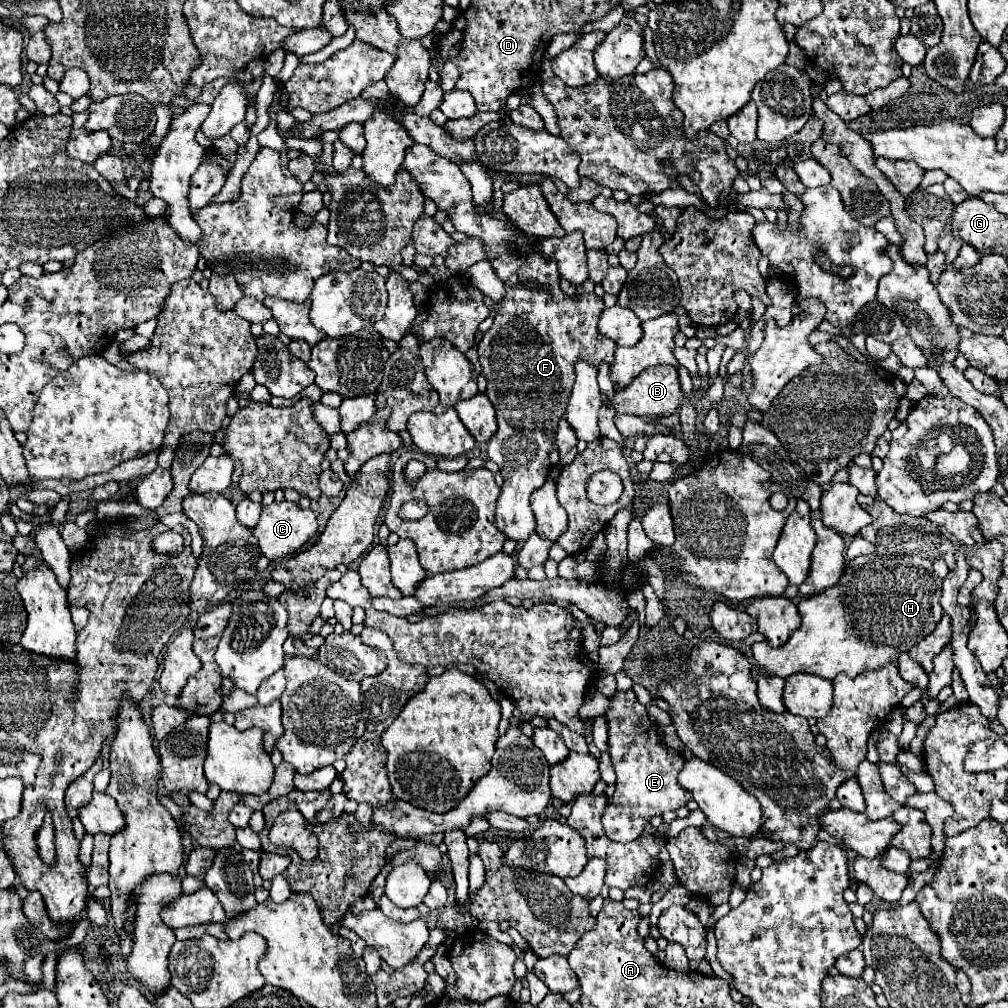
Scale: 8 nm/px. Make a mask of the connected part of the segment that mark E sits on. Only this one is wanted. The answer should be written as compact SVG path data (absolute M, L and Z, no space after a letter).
M633 689L619 691L611 697L607 719L609 755L617 773L617 791L607 799L601 823L611 841L627 843L643 833L651 817L663 815L665 811L677 811L679 807L687 805L691 791L685 791L677 781L677 775L685 765L685 757L661 741L659 727L651 721L647 709L637 701Z

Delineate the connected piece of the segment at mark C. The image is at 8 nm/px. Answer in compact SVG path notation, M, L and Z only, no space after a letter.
M273 501L261 509L261 519L252 529L252 535L257 539L261 553L269 559L281 559L289 553L295 553L301 545L305 545L317 533L317 515L311 509L301 509L297 503L291 501Z

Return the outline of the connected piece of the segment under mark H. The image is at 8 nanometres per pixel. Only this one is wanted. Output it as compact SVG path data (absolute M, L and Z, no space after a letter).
M861 555L847 561L835 585L797 603L803 623L787 643L771 647L763 639L751 645L751 657L757 673L765 677L785 679L793 673L815 673L823 679L835 679L839 673L857 677L887 663L897 663L899 653L925 639L943 617L939 599L941 579L927 559Z

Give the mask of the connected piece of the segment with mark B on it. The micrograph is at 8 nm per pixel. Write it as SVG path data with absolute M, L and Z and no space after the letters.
M655 365L643 371L643 375L635 377L631 387L617 391L611 405L617 413L627 413L627 415L639 415L639 417L663 417L663 415L673 415L683 403L683 391L677 375L677 367L673 365Z

